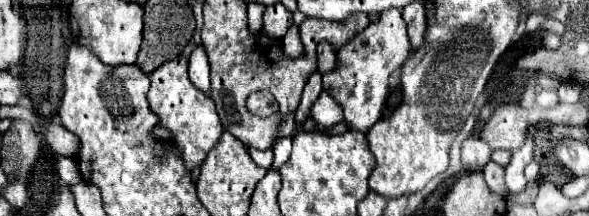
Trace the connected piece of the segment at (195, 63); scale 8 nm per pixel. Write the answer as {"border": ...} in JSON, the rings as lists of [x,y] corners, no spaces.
{"border":[[[196,46],[190,54],[190,80],[196,88],[200,88],[204,94],[210,96],[210,66],[208,66],[208,58],[202,46]]]}

